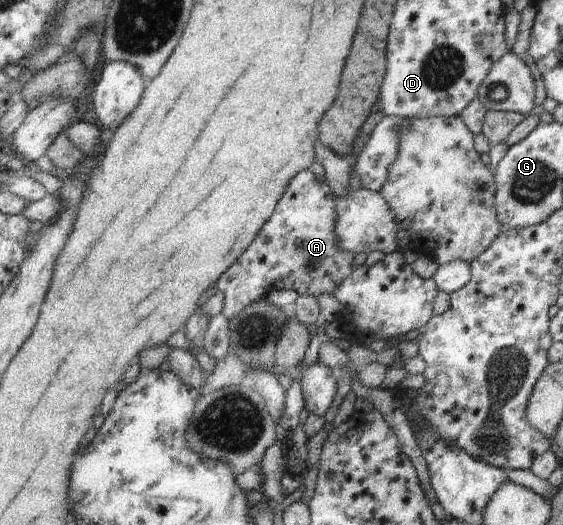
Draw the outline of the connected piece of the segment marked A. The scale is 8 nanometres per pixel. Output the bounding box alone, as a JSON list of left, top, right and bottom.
[217,170,357,321]

